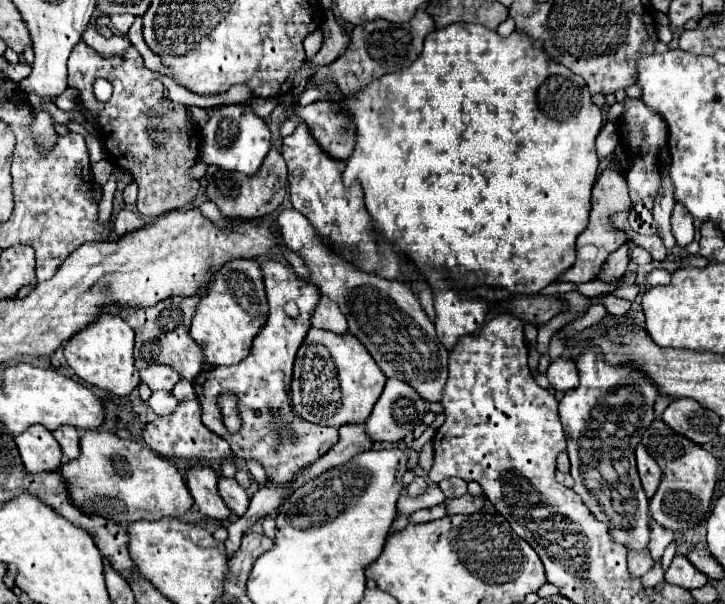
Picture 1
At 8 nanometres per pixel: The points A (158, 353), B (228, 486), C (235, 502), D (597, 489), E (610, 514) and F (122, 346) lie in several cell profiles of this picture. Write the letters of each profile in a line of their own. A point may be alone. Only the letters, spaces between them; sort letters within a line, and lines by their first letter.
A
B C
D E
F

